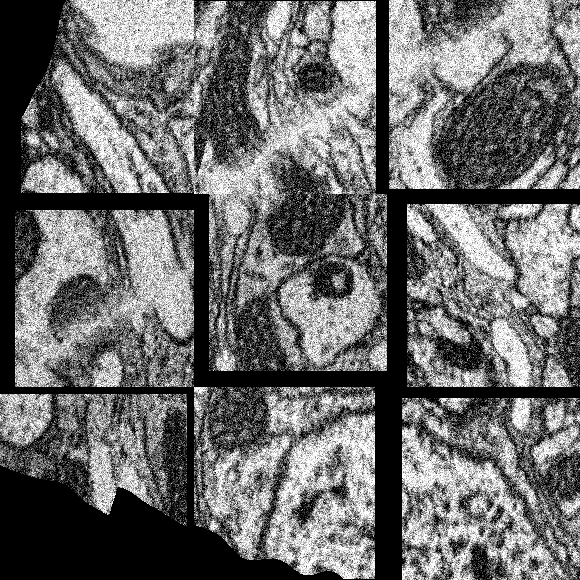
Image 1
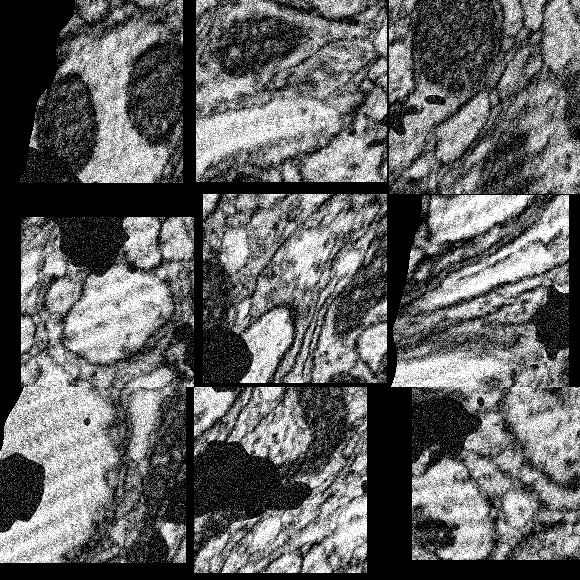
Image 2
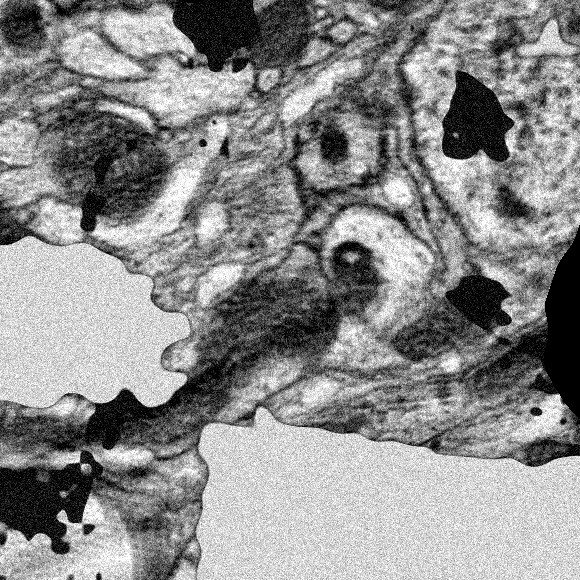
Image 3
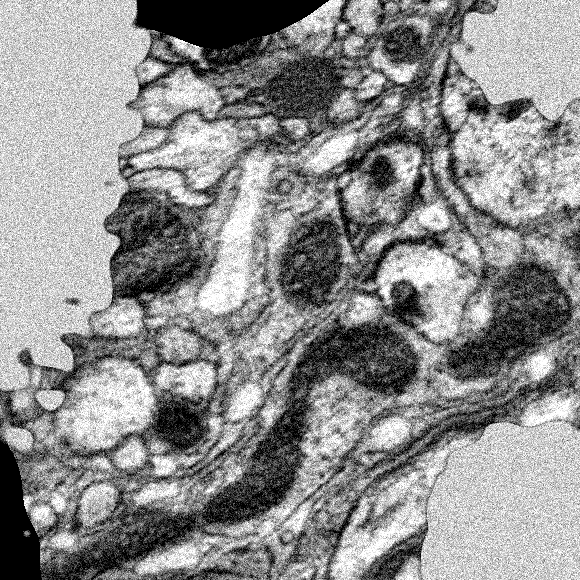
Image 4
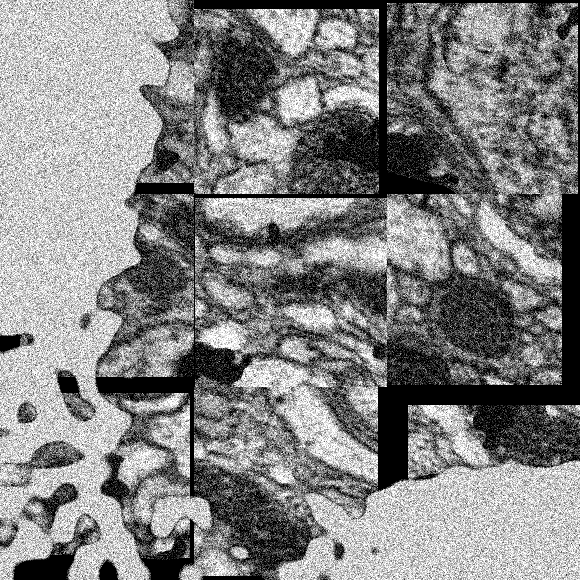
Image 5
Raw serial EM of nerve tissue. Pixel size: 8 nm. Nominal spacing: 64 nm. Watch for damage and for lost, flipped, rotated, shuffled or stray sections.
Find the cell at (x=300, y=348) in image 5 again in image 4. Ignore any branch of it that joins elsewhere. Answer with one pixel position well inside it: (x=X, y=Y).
(x=131, y=453)

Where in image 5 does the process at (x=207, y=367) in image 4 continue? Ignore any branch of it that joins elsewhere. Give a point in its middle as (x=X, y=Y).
(x=344, y=32)

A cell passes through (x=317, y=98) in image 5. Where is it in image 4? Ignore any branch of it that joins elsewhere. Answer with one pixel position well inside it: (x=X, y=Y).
(x=111, y=319)

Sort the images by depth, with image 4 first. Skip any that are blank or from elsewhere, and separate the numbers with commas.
4, 2, 1, 3, 5

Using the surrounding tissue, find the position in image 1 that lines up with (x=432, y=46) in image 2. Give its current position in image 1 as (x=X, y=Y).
(x=497, y=92)

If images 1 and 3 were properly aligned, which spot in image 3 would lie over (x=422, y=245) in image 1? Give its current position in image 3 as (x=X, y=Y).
(x=229, y=199)

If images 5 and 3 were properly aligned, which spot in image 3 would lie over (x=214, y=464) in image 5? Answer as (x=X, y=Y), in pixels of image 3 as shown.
(x=164, y=447)

